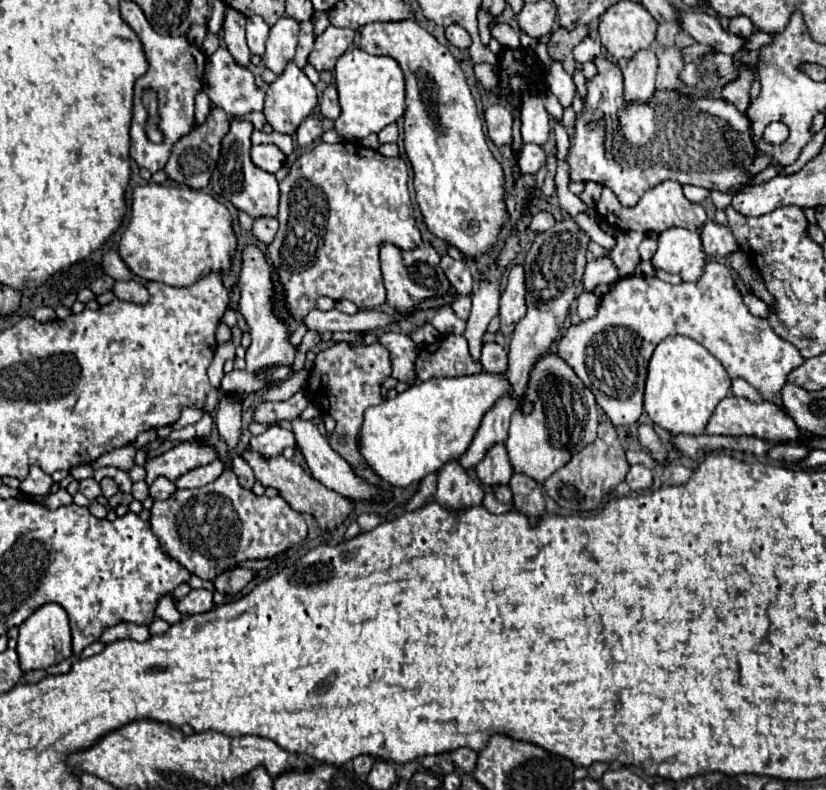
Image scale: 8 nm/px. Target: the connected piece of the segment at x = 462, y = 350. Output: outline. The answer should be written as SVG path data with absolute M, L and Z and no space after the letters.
M444 335L418 355L416 379L428 381L432 377L462 377L482 371L482 363L468 351L464 335Z

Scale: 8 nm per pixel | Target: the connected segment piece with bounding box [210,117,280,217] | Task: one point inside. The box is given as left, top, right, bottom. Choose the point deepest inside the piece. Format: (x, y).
(251, 189)

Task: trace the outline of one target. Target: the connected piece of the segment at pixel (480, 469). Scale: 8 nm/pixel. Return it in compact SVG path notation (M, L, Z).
M502 443L494 445L476 467L478 479L484 485L492 485L492 487L508 485L512 473L514 473L512 465L508 461L508 453L506 453L506 447Z

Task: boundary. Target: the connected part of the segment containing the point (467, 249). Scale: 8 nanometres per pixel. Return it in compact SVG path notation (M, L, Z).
M404 19L404 21L376 21L376 23L368 23L364 27L360 27L360 35L362 35L362 49L370 55L390 55L398 61L398 65L402 67L404 71L404 77L406 77L406 113L404 113L404 149L406 149L406 155L412 163L412 169L414 169L414 189L416 189L416 201L418 201L418 207L420 207L420 213L424 217L424 223L428 227L428 231L440 239L444 239L446 243L450 243L452 247L456 247L464 257L476 257L476 255L488 255L492 251L492 247L496 245L498 241L498 235L502 231L502 227L508 223L508 209L506 209L506 203L504 203L504 171L502 171L502 165L494 159L494 155L490 153L488 145L486 145L486 137L484 137L484 131L482 131L482 121L478 119L478 113L476 113L476 105L474 105L474 99L470 95L470 89L468 89L468 83L464 79L464 73L458 65L458 61L452 57L452 53L440 45L426 29L422 29L418 23L414 23L412 19Z

